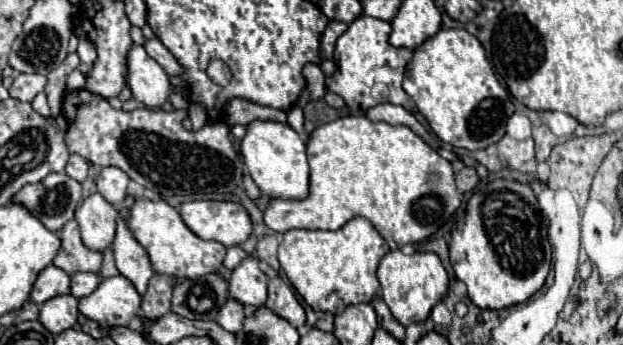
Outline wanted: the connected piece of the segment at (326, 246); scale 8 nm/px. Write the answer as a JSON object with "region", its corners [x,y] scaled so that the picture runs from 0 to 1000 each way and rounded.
{"region":[[[570,629],[541,670],[461,670],[448,710],[448,762],[461,809],[502,901],[541,913],[560,884],[596,878],[599,861],[605,861],[612,826],[602,786],[621,728],[624,710],[605,664],[589,635]]]}

